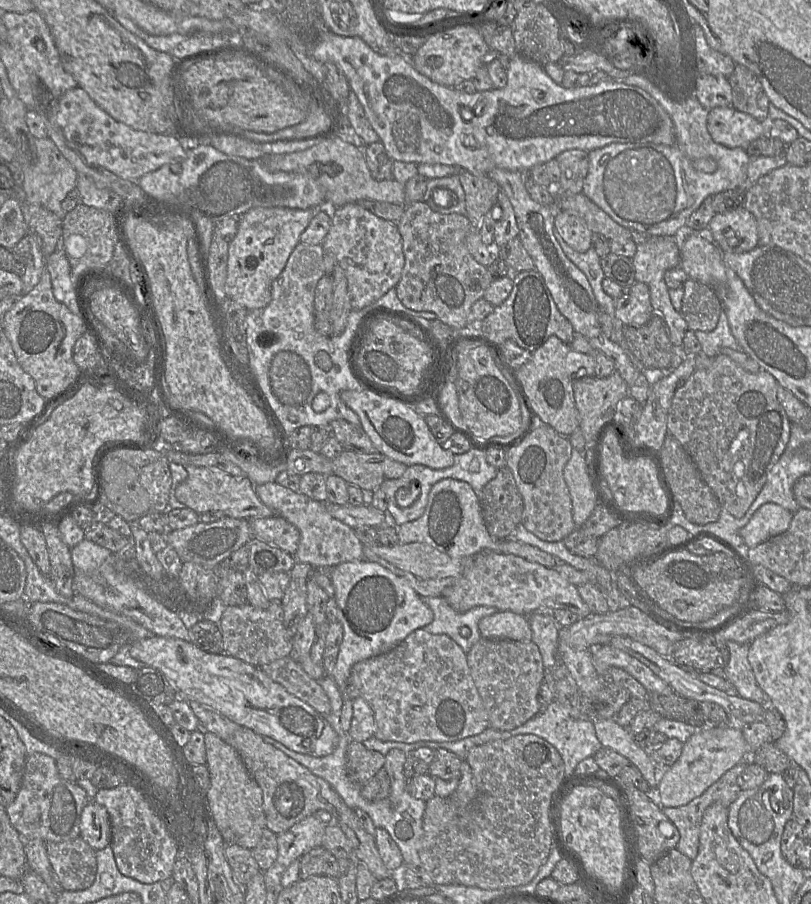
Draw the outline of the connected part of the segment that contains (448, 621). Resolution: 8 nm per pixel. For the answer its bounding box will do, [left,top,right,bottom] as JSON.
[422,596,503,654]

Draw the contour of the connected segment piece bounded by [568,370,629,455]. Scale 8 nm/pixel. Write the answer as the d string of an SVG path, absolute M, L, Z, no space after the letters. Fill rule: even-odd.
M615 370L606 378L582 377L572 379L575 406L579 414L579 426L568 436L572 447L580 453L587 451L593 442L598 429L618 412L618 403L629 395L629 386Z

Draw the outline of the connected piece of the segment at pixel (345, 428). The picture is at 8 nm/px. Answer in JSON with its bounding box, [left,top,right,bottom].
[329,419,377,454]

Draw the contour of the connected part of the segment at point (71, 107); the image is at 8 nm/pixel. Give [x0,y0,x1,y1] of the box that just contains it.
[57,86,186,181]

